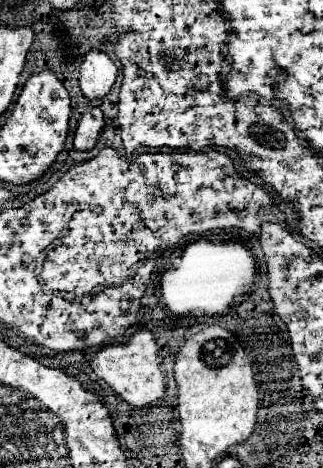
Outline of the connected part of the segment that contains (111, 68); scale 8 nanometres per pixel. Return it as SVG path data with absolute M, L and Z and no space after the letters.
M99 49L89 51L83 57L81 73L79 73L79 87L89 101L105 97L117 79L115 63Z

